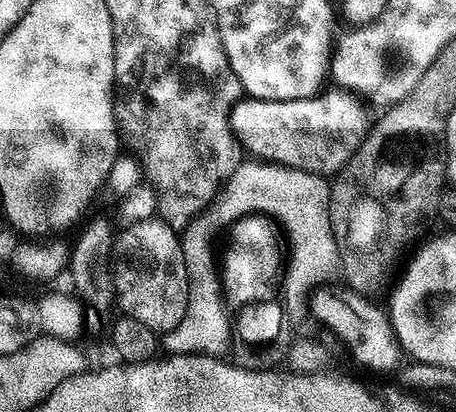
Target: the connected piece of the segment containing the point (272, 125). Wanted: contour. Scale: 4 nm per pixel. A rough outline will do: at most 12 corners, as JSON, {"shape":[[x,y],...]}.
{"shape":[[350,93],[246,97],[241,148],[265,162],[334,175],[367,135]]}

